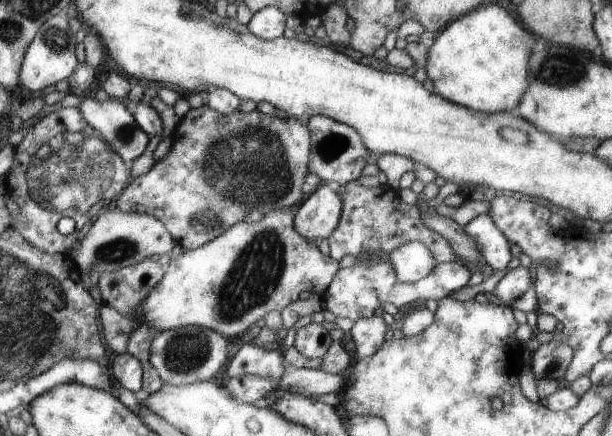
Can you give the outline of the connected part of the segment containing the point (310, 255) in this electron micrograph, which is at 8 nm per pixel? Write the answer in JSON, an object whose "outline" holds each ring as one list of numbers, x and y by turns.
{"outline":[[289,208,278,211,270,211,269,214,262,215,259,221,244,219,234,223,229,230,226,230,216,239,189,250,176,244,170,255,169,265,162,279,148,293,148,297,138,305,134,315,124,315,121,311,116,311,112,306,103,304,102,325,106,331,107,346,111,347,117,354,122,354,128,350,130,335,137,329,140,323,150,325,159,333,186,327,186,325,196,325,212,329,216,333,222,333,224,337,236,337,244,333,252,323,256,323,260,317,265,317,270,311,282,311,286,305,296,301,300,297,300,292,315,292,323,295,329,286,332,285,332,277,336,277,341,264,332,263,330,256,322,255,320,249,316,249,316,242,304,239,298,235,297,228,294,227,296,217,292,215]]}

